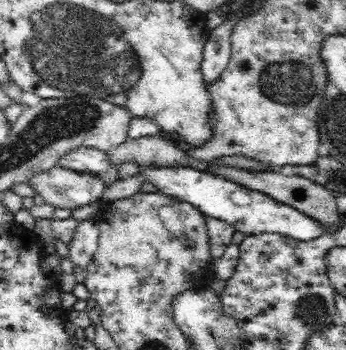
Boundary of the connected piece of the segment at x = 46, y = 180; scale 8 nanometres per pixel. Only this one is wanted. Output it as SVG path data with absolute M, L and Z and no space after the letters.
M60 165L32 174L27 181L37 193L39 202L50 204L55 208L74 210L90 203L99 202L105 185L102 176L90 172L79 172L74 169L66 169Z

